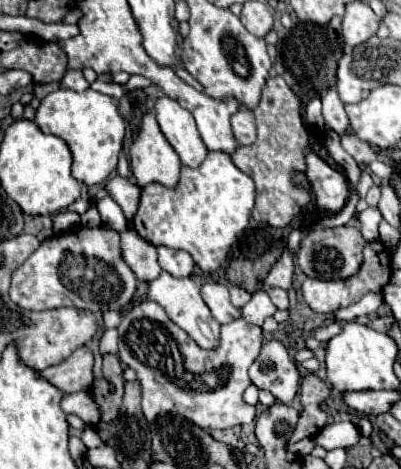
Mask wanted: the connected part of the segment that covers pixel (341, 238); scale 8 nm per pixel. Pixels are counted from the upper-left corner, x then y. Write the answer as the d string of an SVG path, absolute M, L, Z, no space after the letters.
M340 226L340 228L326 228L326 230L312 230L304 240L296 254L296 260L302 268L302 272L310 278L318 280L348 280L352 278L360 266L362 266L362 250L366 246L366 240L362 238L362 232L352 226Z

